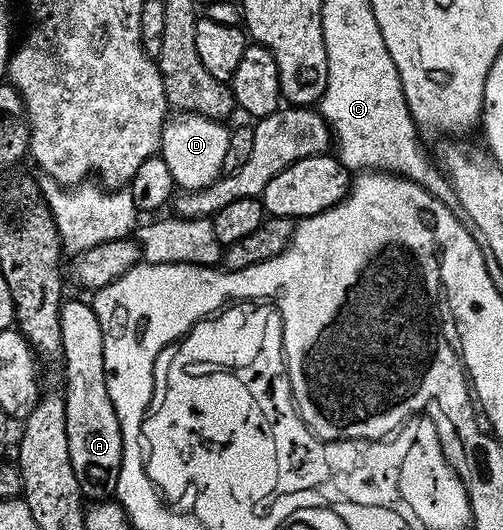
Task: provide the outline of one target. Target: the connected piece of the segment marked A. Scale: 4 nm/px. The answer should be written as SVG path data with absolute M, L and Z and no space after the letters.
M65 299L60 305L60 325L60 355L64 364L62 395L66 406L66 442L70 446L70 462L85 497L92 502L103 502L116 494L118 470L122 466L122 430L118 426L118 414L114 414L114 402L110 402L110 394L106 390L102 326L87 299Z

